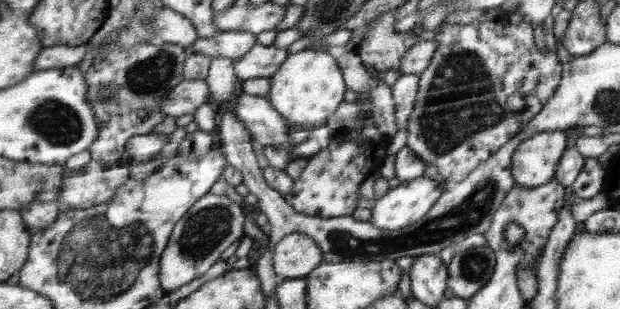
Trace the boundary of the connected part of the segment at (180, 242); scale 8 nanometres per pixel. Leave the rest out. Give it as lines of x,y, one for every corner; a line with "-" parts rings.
206,194
200,201
193,205
192,209
178,220
162,257
162,284
166,293
178,290
180,286
192,282
208,271
214,262
220,260
222,252
234,244
238,238
242,238
244,230
244,214
242,206
232,202
225,195

